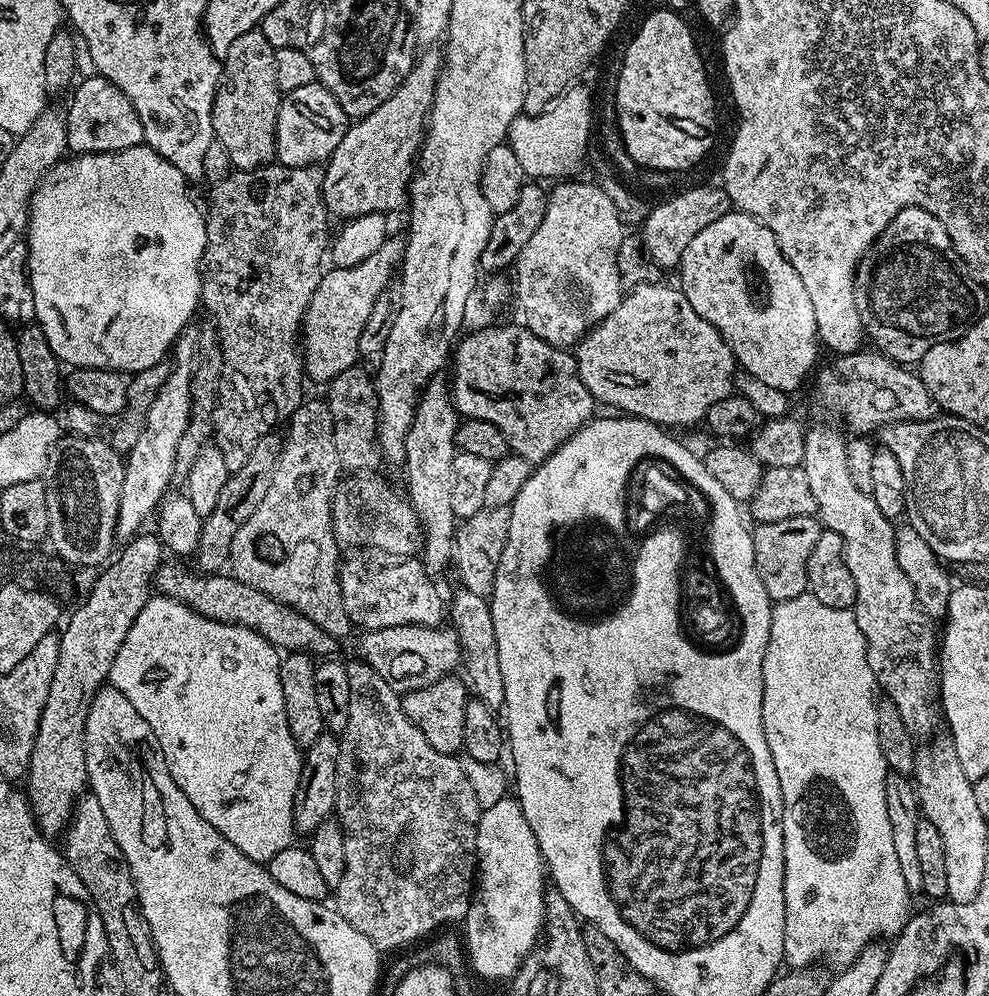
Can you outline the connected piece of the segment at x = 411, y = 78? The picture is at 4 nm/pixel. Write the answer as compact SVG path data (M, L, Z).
M436 50L421 51L424 53L413 59L412 71L394 94L378 110L349 123L344 131L342 142L338 142L322 172L322 195L329 217L337 216L337 221L347 222L362 214L393 214L409 203L409 184L424 142L428 111L442 67L441 53L432 51Z

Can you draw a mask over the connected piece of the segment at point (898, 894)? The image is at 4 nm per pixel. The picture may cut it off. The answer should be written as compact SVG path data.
M805 594L805 595L802 595L802 596L799 596L799 597L798 597L798 598L790 598L790 599L789 599L789 600L781 600L781 601L779 601L779 603L777 603L777 604L776 604L776 605L775 605L775 607L773 607L773 610L772 610L772 621L771 621L771 622L770 622L770 642L769 642L769 643L768 643L768 645L767 645L767 646L766 646L766 658L765 658L765 659L764 659L764 665L763 665L763 666L762 666L762 682L763 682L763 683L764 683L764 693L763 693L763 694L762 694L762 722L763 722L763 723L764 723L764 733L765 733L765 734L766 734L766 742L767 742L767 743L768 743L768 745L769 745L769 746L770 746L770 754L771 754L771 755L772 755L772 761L773 761L773 762L774 762L774 770L778 770L778 786L782 786L782 802L783 802L783 803L784 803L784 809L783 809L783 810L782 810L782 834L783 834L783 835L784 835L784 897L785 897L785 898L786 898L786 930L785 930L785 931L784 931L784 964L785 964L785 965L787 965L787 967L788 967L788 968L789 968L789 969L792 969L792 970L799 970L799 969L802 969L802 968L811 968L811 967L813 967L813 965L815 965L815 964L816 964L816 963L817 963L817 962L824 962L824 961L820 961L820 960L829 960L829 962L830 962L830 963L832 963L832 964L837 964L837 965L836 965L836 966L835 966L835 967L836 967L836 968L837 968L837 969L840 969L840 970L843 970L843 969L845 969L845 968L847 968L847 967L848 967L848 965L849 965L849 964L851 964L851 963L852 963L852 961L853 961L853 960L855 960L855 959L856 959L856 955L858 955L858 953L860 953L860 952L861 952L861 950L862 950L862 949L864 949L864 948L865 948L865 947L866 947L866 946L867 946L867 944L870 944L870 943L873 943L873 942L876 942L876 941L879 941L879 940L880 940L880 939L881 939L881 938L884 938L884 937L880 937L880 936L888 936L888 937L887 937L887 938L895 938L895 937L897 937L897 936L899 936L899 935L900 935L900 932L901 932L901 931L902 931L902 929L904 929L904 927L905 927L905 926L906 926L906 925L907 925L907 924L908 924L908 922L909 922L909 919L910 919L910 913L911 913L911 912L912 912L912 911L913 911L913 908L912 908L912 900L914 900L914 893L912 893L912 891L911 891L911 890L910 890L910 889L908 889L908 888L907 888L907 886L906 886L906 881L905 881L905 877L904 877L904 875L902 875L902 871L901 871L901 867L900 867L900 866L899 866L899 864L898 864L898 857L897 857L897 855L896 855L896 854L895 854L895 852L894 852L894 841L893 841L893 835L892 835L892 833L891 833L891 828L890 828L890 819L889 819L889 815L888 815L888 813L887 813L887 808L886 808L886 778L887 778L887 776L888 776L888 773L889 773L889 770L888 770L888 767L887 767L887 766L886 766L886 758L882 758L882 749L881 749L881 748L880 748L880 747L879 747L879 746L878 746L878 710L877 710L877 709L876 709L876 705L877 705L877 703L878 703L878 685L877 685L877 683L876 683L876 679L875 679L875 678L874 678L874 674L873 674L873 673L872 673L872 671L871 671L871 670L870 670L870 662L869 662L869 661L868 661L868 643L867 643L867 642L866 642L866 638L865 638L865 637L864 637L864 635L863 635L863 634L862 634L862 630L858 630L858 622L857 622L857 621L856 621L856 614L855 614L855 611L853 611L853 609L852 609L852 608L835 608L835 607L834 607L834 606L822 606L822 602L818 602L818 598L814 598L814 597L813 597L813 596L812 596L812 595L811 595L811 594Z

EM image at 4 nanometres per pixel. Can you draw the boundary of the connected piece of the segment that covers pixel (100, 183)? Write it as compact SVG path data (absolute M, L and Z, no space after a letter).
M147 144L130 146L117 152L82 152L69 155L54 165L38 185L29 206L26 243L28 246L28 277L34 290L35 323L46 334L58 360L72 368L108 368L111 372L133 374L163 361L169 355L177 337L189 326L188 319L201 307L200 286L202 261L206 246L205 213L188 197L186 178L166 158L159 156Z

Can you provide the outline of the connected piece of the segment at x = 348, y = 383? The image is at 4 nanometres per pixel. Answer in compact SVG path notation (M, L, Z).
M357 366L335 376L327 385L326 403L330 418L334 418L334 446L345 469L353 468L356 474L372 470L378 461L376 441L377 402L376 386L371 375Z

